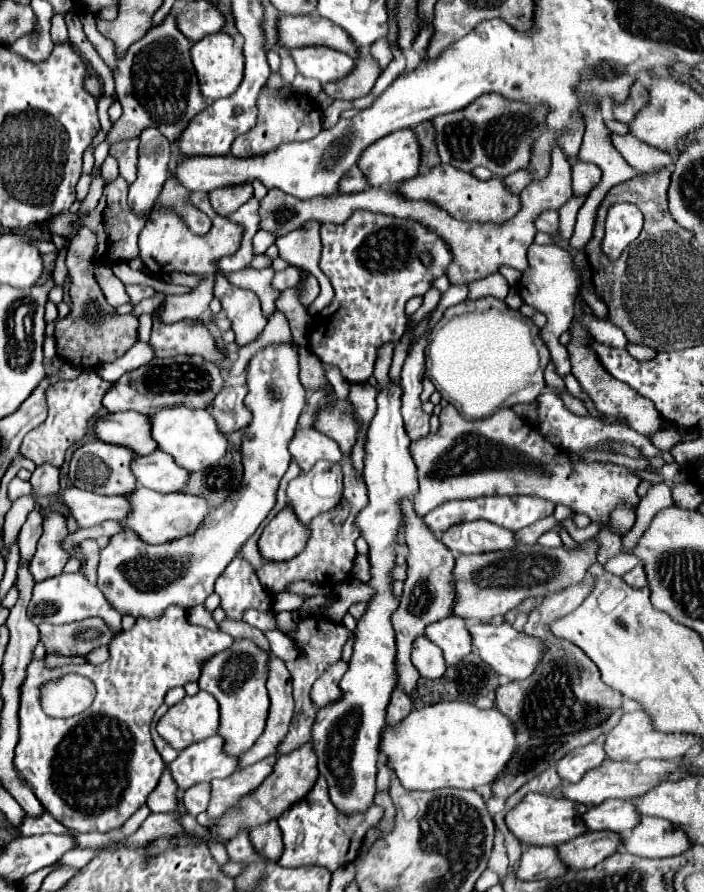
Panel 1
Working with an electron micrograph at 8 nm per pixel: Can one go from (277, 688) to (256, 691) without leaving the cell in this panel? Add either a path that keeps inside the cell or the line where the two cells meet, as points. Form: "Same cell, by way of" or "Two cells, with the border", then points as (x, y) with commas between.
Two cells, with the border (240, 757), (256, 743), (256, 740), (260, 739), (266, 727), (270, 709), (270, 697), (267, 689), (270, 653)

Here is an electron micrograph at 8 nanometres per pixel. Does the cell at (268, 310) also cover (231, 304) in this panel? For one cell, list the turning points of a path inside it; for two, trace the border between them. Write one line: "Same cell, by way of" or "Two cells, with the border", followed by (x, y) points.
Two cells, with the border (221, 274), (228, 279), (230, 284), (243, 288), (243, 290), (251, 290), (251, 292), (257, 294), (261, 301), (263, 314), (269, 319)

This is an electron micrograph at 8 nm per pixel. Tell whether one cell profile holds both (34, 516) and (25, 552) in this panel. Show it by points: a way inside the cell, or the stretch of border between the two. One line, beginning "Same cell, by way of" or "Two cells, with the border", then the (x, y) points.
Same cell, by way of (35, 534)

